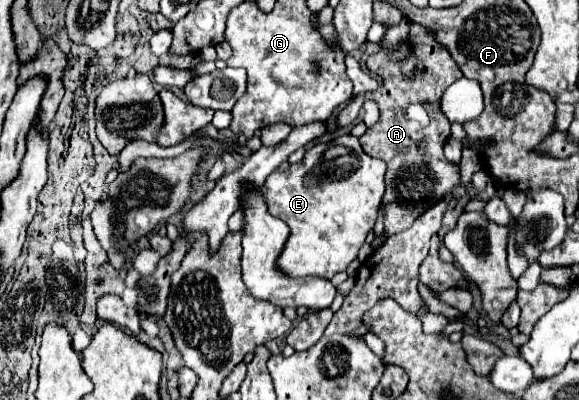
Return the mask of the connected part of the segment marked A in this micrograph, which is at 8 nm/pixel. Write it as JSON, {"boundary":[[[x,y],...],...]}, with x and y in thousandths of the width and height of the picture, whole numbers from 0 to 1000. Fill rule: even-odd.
{"boundary":[[[710,60],[703,110],[710,135],[696,155],[672,150],[665,125],[637,140],[634,150],[634,170],[661,190],[661,215],[630,235],[634,250],[651,255],[658,290],[655,305],[620,350],[641,395],[655,395],[668,410],[661,490],[668,585],[703,575],[731,525],[793,460],[793,420],[765,390],[765,360],[775,345],[779,305],[762,275],[762,230],[796,195],[796,175],[775,125],[762,115],[751,100],[751,85],[737,80],[727,60]],[[724,360],[737,360],[737,380],[724,380]]]}

